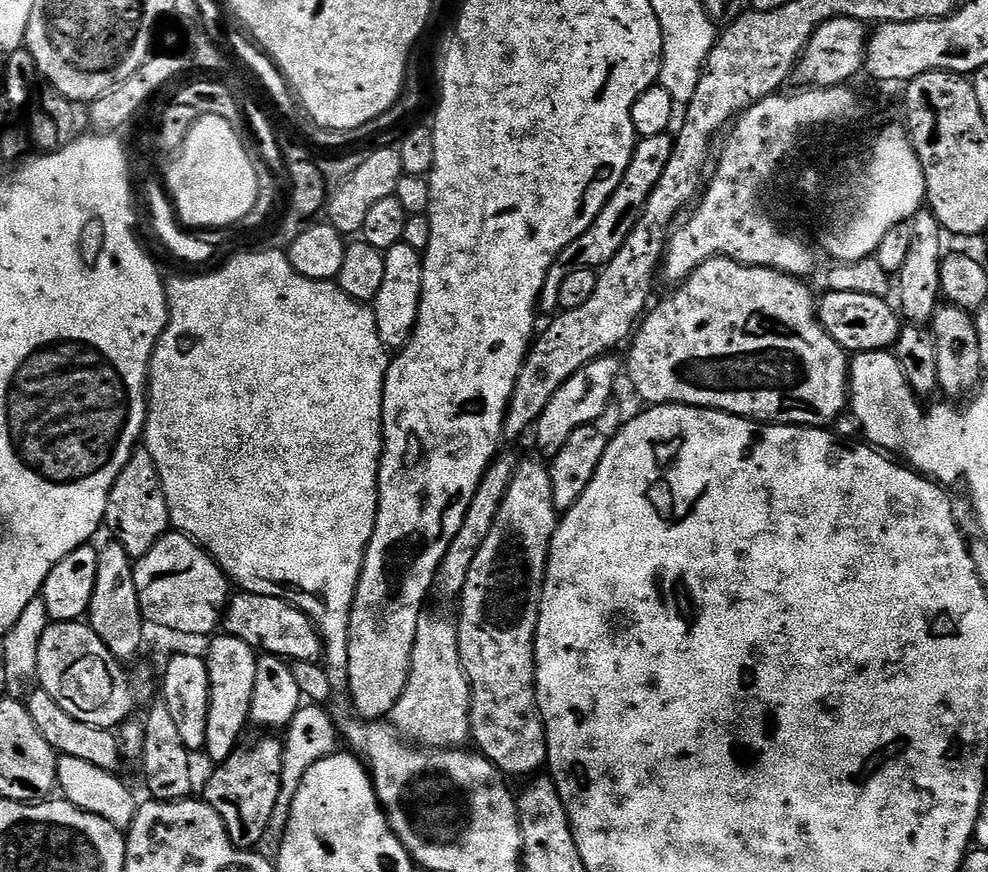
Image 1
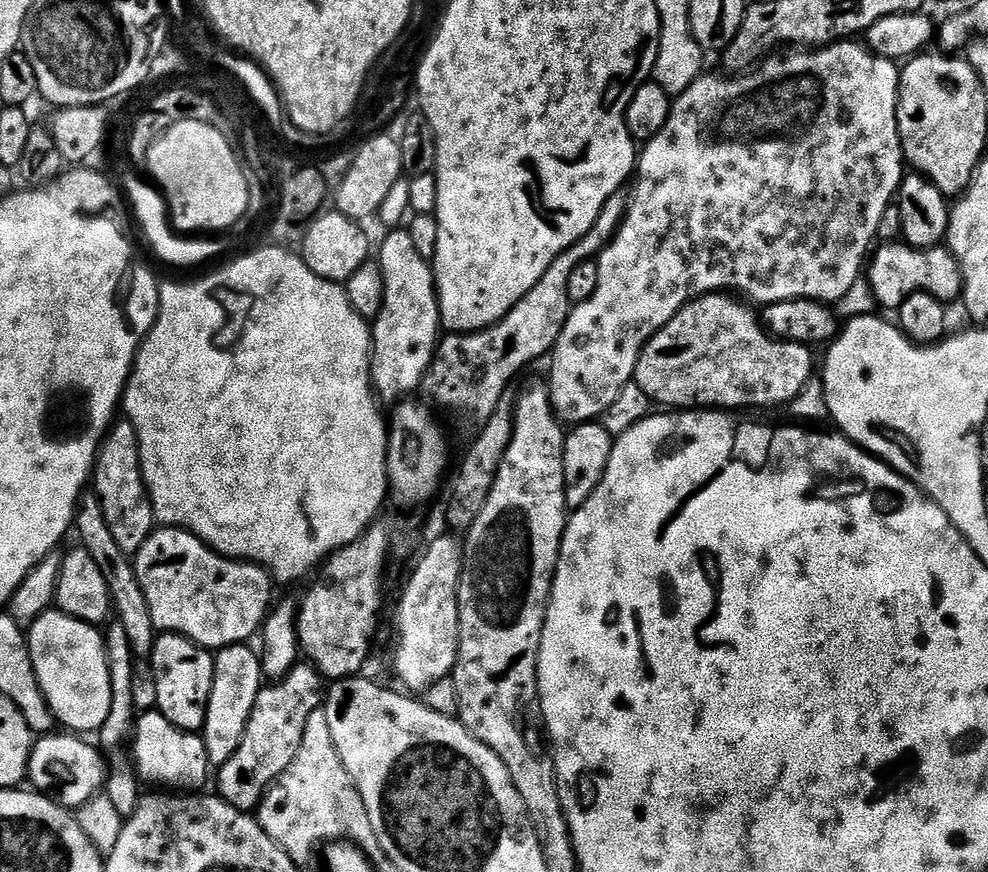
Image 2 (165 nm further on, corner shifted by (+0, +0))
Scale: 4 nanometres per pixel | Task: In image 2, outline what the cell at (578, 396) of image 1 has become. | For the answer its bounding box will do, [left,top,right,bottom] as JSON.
[546,42,906,426]

